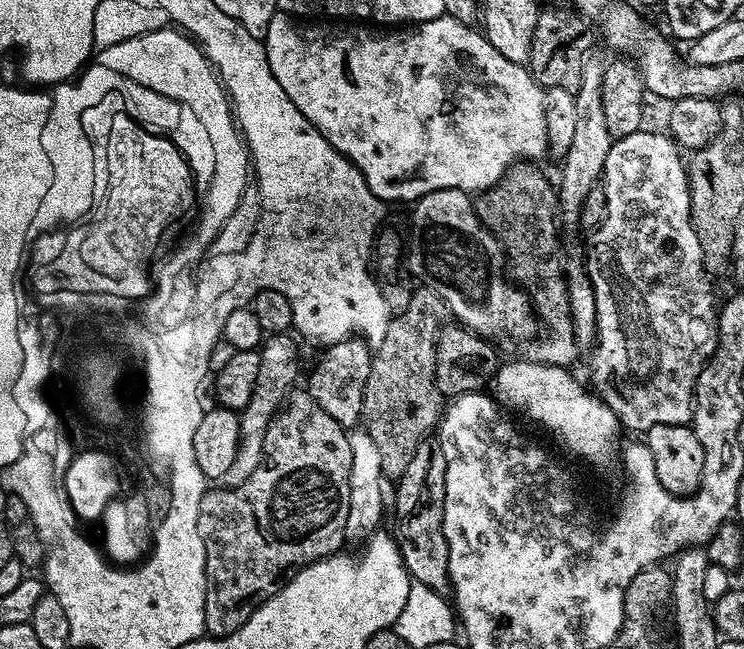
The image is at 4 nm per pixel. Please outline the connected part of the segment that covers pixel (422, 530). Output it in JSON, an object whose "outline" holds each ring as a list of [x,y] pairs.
{"outline":[[[435,439],[423,440],[410,458],[410,466],[400,475],[396,488],[396,532],[404,565],[417,583],[430,586],[442,597],[452,590],[448,577],[450,550],[444,533],[446,502],[446,458]]]}

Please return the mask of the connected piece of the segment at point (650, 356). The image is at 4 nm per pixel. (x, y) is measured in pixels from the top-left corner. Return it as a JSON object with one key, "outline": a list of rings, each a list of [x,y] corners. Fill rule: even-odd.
{"outline":[[[641,130],[634,134],[626,134],[619,138],[613,139],[610,146],[610,154],[606,154],[606,166],[604,167],[604,174],[602,177],[602,187],[606,194],[606,218],[599,226],[591,233],[592,236],[588,240],[588,249],[582,252],[582,259],[584,261],[584,268],[588,272],[589,284],[594,292],[594,306],[596,307],[596,357],[592,360],[592,380],[595,391],[598,393],[601,400],[604,401],[606,406],[610,406],[610,410],[614,410],[614,414],[620,419],[621,425],[625,429],[633,428],[634,431],[640,432],[640,434],[646,434],[654,426],[662,426],[663,424],[692,424],[692,411],[693,411],[693,396],[695,394],[695,386],[698,382],[699,375],[702,374],[703,368],[706,366],[709,359],[712,358],[716,350],[717,339],[717,321],[714,317],[718,312],[718,301],[712,297],[712,284],[713,281],[708,275],[708,271],[704,269],[704,255],[702,254],[702,242],[698,242],[698,234],[694,234],[694,226],[692,225],[692,215],[690,214],[690,190],[688,189],[688,170],[686,167],[685,157],[680,157],[682,154],[681,149],[678,147],[676,141],[672,136],[663,132],[647,132],[647,130]]]}

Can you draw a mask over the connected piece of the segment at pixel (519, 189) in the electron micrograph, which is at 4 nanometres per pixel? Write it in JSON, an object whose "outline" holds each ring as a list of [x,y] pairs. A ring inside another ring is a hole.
{"outline":[[[536,162],[512,164],[494,187],[475,197],[474,203],[480,221],[500,241],[507,263],[516,267],[515,283],[527,292],[532,307],[536,309],[539,323],[548,327],[548,336],[541,335],[531,345],[531,359],[538,364],[571,369],[582,348],[576,342],[568,301],[566,251],[564,252],[564,244],[560,241],[561,225],[558,223],[561,219],[560,197],[557,185],[553,181],[551,184],[544,177],[540,166]]]}

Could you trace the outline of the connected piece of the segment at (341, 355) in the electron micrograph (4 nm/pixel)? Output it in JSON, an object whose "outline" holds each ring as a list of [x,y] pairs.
{"outline":[[[360,338],[340,340],[336,344],[327,345],[323,349],[324,358],[317,364],[312,377],[306,385],[307,391],[345,430],[351,430],[361,423],[364,410],[366,382],[372,369],[373,349],[369,348]]]}

